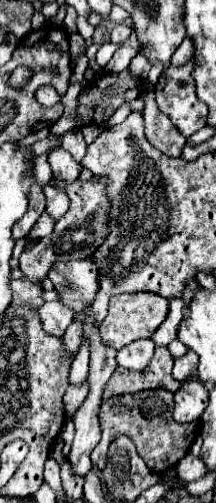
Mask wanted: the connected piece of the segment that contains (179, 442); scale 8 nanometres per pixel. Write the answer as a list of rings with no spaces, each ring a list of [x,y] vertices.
[[[151,389],[141,393],[123,393],[117,397],[109,397],[99,407],[99,425],[101,425],[101,441],[93,449],[91,459],[93,465],[103,469],[107,459],[109,443],[119,437],[127,435],[133,439],[139,455],[145,459],[151,471],[167,471],[179,463],[189,453],[193,439],[199,435],[199,423],[175,423],[173,417],[173,393],[165,389]]]

